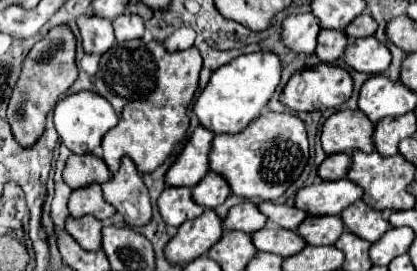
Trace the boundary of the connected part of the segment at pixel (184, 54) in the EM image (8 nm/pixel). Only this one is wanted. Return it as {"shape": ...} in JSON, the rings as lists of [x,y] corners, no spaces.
{"shape":[[[141,40],[117,42],[101,56],[99,72],[93,78],[95,92],[99,92],[119,116],[119,124],[111,128],[101,142],[103,158],[111,174],[117,172],[123,156],[129,156],[141,174],[157,170],[169,158],[173,146],[187,134],[187,106],[195,96],[199,70],[201,56],[197,48],[169,54],[155,40],[149,44]]]}

